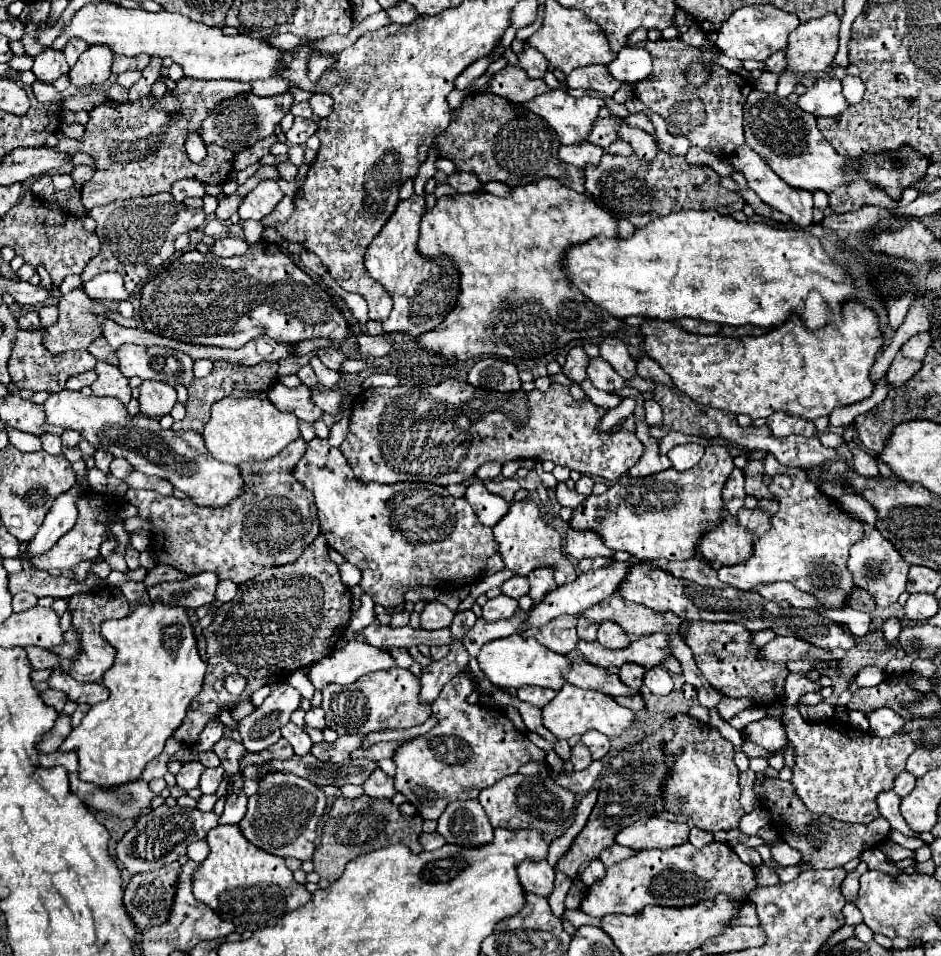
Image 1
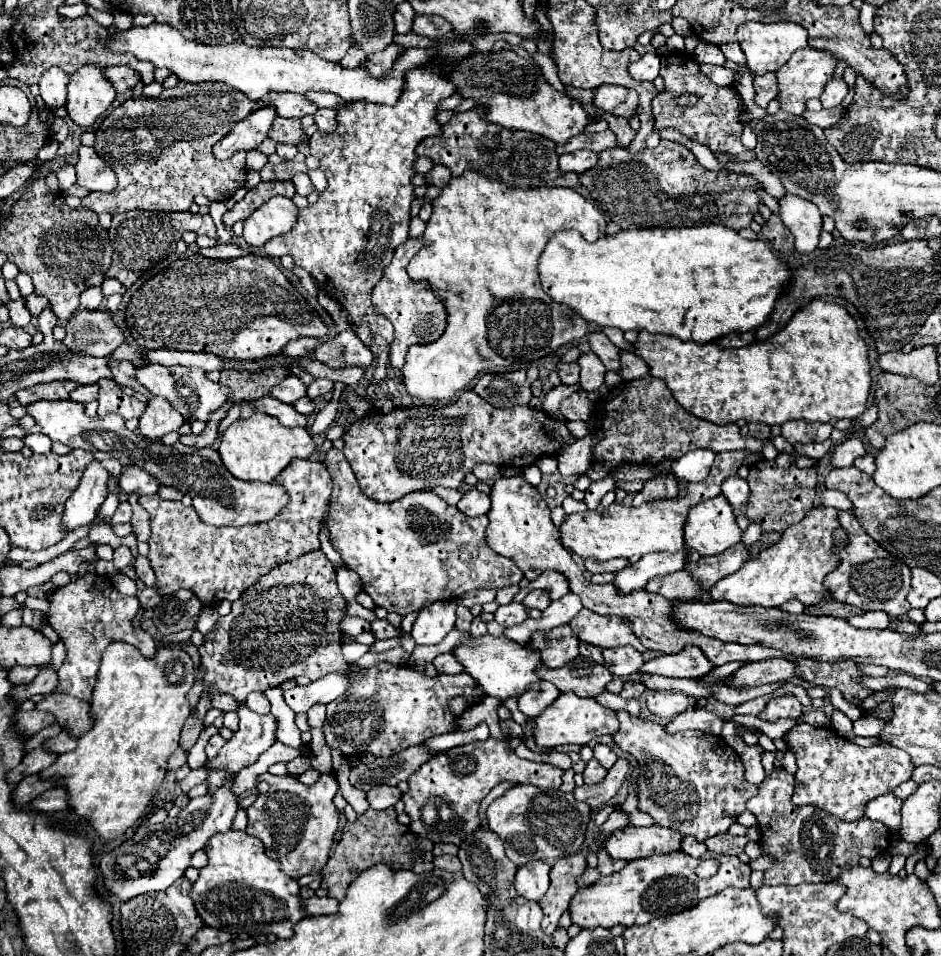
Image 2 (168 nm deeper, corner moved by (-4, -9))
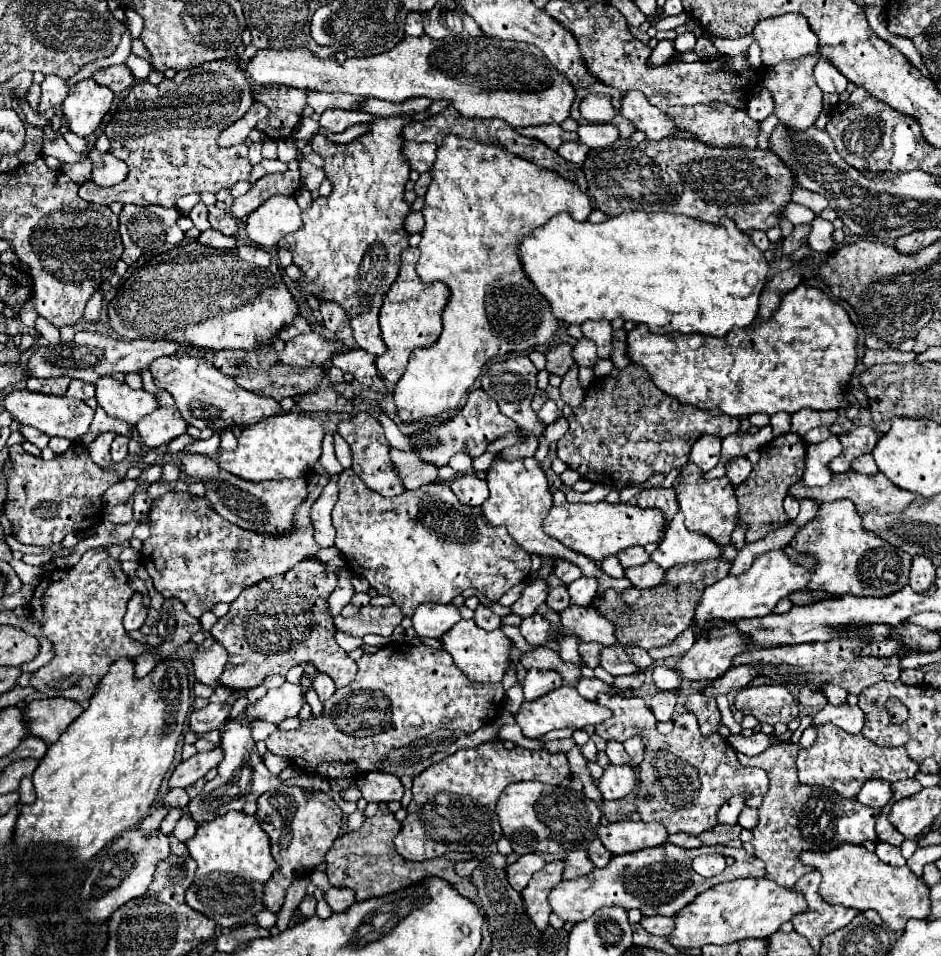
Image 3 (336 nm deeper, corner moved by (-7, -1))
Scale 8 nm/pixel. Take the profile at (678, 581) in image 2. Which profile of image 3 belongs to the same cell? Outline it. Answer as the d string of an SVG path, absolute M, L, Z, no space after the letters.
M649 561L645 565L639 565L639 567L631 567L631 569L625 569L625 577L631 581L631 585L635 585L637 589L651 589L655 585L661 583L661 577L665 577L665 571Z

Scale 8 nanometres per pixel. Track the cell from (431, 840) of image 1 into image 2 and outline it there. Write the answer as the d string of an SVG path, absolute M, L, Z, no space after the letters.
M440 855L440 857L434 857L434 865L440 867L440 869L448 869L448 871L460 871L462 869L460 859L456 855Z

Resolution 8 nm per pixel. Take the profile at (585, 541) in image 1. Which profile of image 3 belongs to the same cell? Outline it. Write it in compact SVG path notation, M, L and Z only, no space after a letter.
M629 547L629 549L621 551L617 557L619 557L619 561L625 569L627 567L637 567L637 565L643 565L643 563L649 561L649 553L643 547Z

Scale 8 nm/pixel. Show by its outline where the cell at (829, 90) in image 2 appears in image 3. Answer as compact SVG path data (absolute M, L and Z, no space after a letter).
M819 57L817 65L815 65L815 79L817 85L825 91L825 93L843 93L847 87L847 79L843 73L839 73L833 63L829 61L829 57Z

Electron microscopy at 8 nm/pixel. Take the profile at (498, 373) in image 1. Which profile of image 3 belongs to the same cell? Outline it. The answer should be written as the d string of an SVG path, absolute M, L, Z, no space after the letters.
M519 355L519 357L511 357L503 363L493 363L487 373L481 377L481 387L485 393L489 393L489 397L493 397L501 409L503 415L507 415L509 419L513 419L521 429L525 429L529 435L535 433L537 427L543 427L535 415L535 411L531 409L531 401L533 395L537 391L537 369L535 365L529 361L529 357Z

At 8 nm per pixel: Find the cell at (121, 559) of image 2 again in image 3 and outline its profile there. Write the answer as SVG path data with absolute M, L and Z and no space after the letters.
M144 482L137 486L132 496L133 500L133 518L139 519L139 523L147 523L149 521L149 509L152 505L152 500L145 492L151 483Z

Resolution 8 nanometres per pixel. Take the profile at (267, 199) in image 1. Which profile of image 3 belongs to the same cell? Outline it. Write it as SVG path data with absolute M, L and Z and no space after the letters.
M277 195L247 217L247 235L255 245L273 249L281 237L299 231L301 225L303 221L297 201L293 197Z

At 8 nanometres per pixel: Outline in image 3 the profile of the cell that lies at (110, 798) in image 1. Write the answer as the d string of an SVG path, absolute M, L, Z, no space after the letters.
M31 776L23 777L21 785L19 785L19 803L33 803L35 801L35 789L33 789L33 781Z

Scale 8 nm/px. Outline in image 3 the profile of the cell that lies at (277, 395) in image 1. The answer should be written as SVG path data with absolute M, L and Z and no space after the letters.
M161 357L149 365L149 371L153 373L155 385L173 395L183 419L197 429L213 429L219 433L233 425L245 427L259 423L261 419L281 411L277 401L269 401L267 397L257 397L257 393L241 389L235 379L221 375L219 369L209 365L209 361L205 361L203 357Z

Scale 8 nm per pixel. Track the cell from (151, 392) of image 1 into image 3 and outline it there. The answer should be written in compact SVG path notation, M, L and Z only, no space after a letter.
M159 407L137 423L139 439L145 447L159 447L187 431L187 423L173 407Z

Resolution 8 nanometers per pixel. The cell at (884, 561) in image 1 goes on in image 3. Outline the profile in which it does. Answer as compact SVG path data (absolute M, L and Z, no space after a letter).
M845 499L821 505L815 519L797 531L789 545L797 553L815 557L815 567L811 569L811 579L807 583L807 589L811 591L825 591L827 595L853 593L857 597L885 597L909 583L911 555L873 537L873 533L863 531L861 517L853 509L853 503Z

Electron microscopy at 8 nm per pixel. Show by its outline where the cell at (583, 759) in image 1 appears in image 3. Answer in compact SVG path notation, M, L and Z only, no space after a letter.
M609 765L603 777L599 779L599 791L607 801L617 801L627 797L635 789L635 785L637 785L637 777L629 765L621 765L621 767Z

